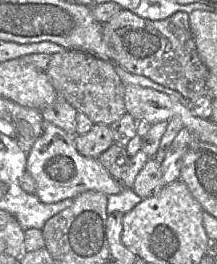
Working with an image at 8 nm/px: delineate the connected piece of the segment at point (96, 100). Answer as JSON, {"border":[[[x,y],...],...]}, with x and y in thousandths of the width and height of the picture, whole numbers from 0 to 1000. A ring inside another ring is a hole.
{"border":[[[341,189],[230,205],[235,227],[203,269],[272,364],[323,390],[359,428],[396,436],[424,466],[512,473],[581,428],[576,318],[530,269],[530,242]]]}

